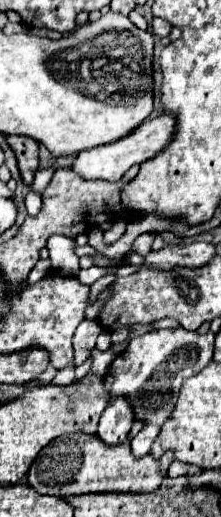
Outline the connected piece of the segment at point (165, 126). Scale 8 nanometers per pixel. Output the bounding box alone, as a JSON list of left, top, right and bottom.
[67,115,175,183]

